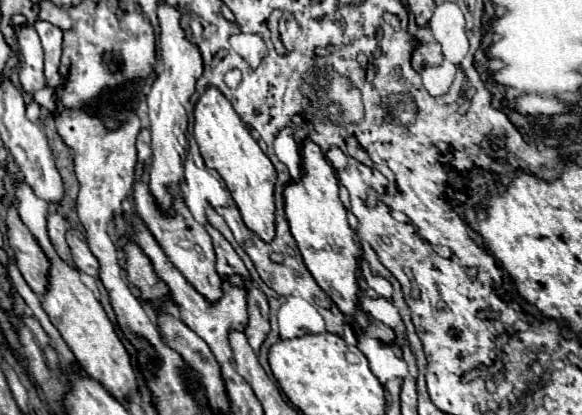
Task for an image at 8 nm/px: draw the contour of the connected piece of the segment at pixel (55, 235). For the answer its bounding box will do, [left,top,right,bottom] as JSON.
[48,214,74,266]

